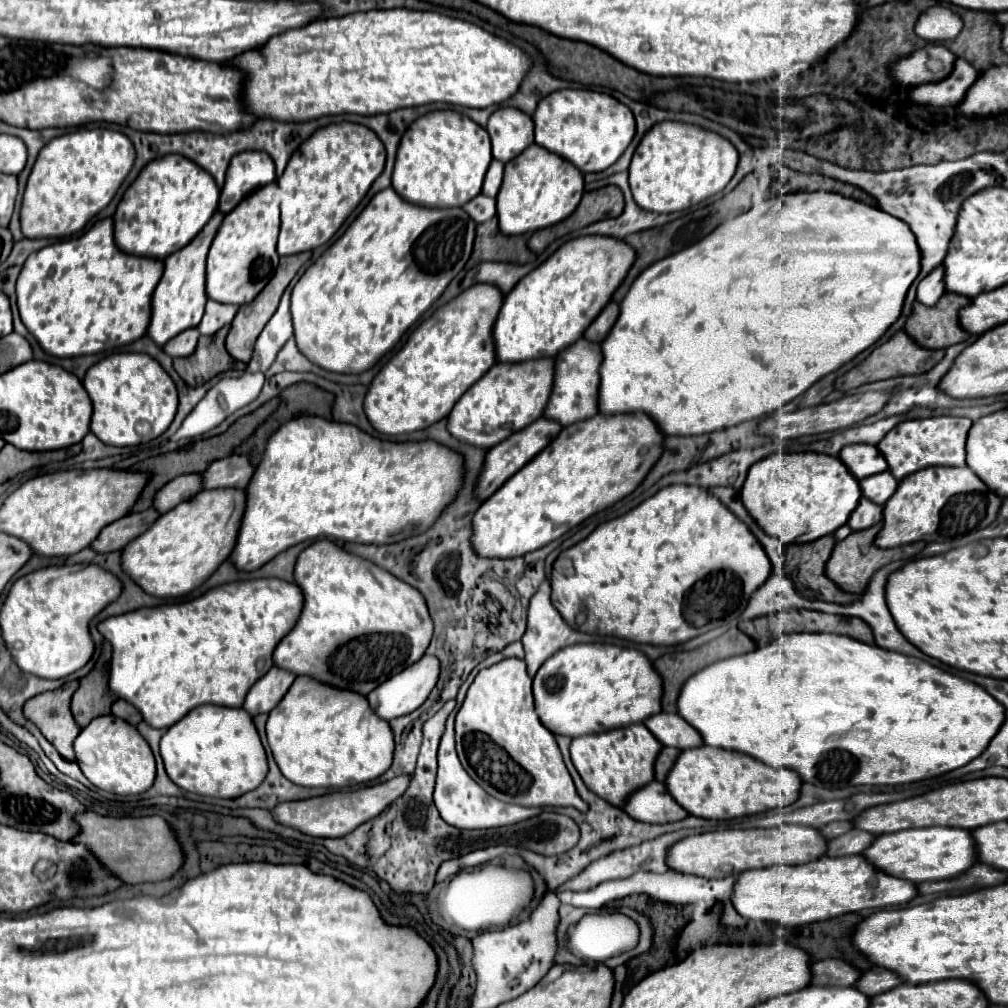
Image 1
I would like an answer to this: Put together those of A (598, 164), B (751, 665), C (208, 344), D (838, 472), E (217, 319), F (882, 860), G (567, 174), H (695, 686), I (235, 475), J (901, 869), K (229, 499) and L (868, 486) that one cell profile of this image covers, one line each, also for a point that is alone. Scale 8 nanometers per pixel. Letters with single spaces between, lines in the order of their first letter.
A
B H
C
D
E
F J
G
I
K
L

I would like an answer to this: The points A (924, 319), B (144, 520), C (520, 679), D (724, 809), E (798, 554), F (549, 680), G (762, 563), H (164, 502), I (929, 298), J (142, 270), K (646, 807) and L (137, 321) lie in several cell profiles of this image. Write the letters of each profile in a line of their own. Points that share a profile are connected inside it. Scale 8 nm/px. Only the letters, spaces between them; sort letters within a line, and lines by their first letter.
A
B
C
D
E
F
G
H
I
J L
K

